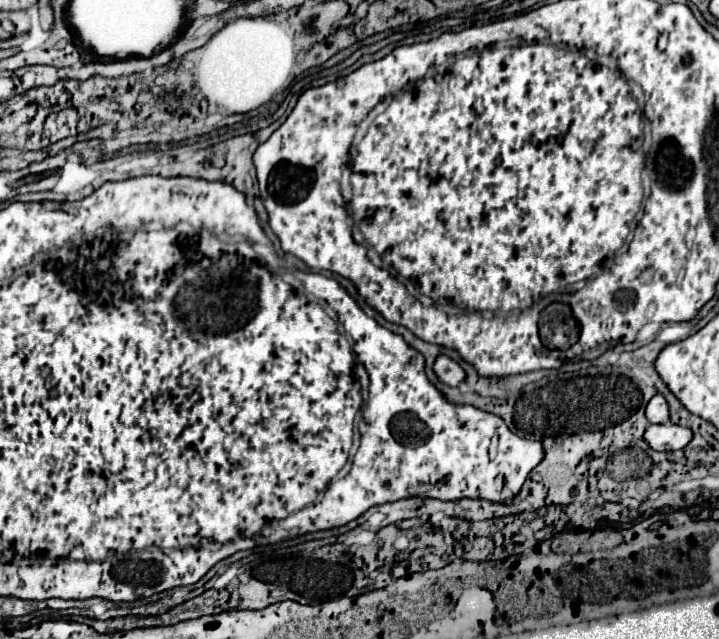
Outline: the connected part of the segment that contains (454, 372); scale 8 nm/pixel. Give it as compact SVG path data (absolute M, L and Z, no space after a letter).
M441 355L435 361L435 367L433 369L435 369L439 381L443 381L443 383L447 383L451 387L459 387L467 379L463 367L459 363L455 363L451 357L445 357L445 355Z

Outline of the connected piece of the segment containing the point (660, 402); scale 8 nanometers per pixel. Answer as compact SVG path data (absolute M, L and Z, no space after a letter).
M657 393L657 395L647 403L645 415L647 415L647 421L649 421L649 423L667 423L667 421L669 421L669 405L667 405L665 397Z

